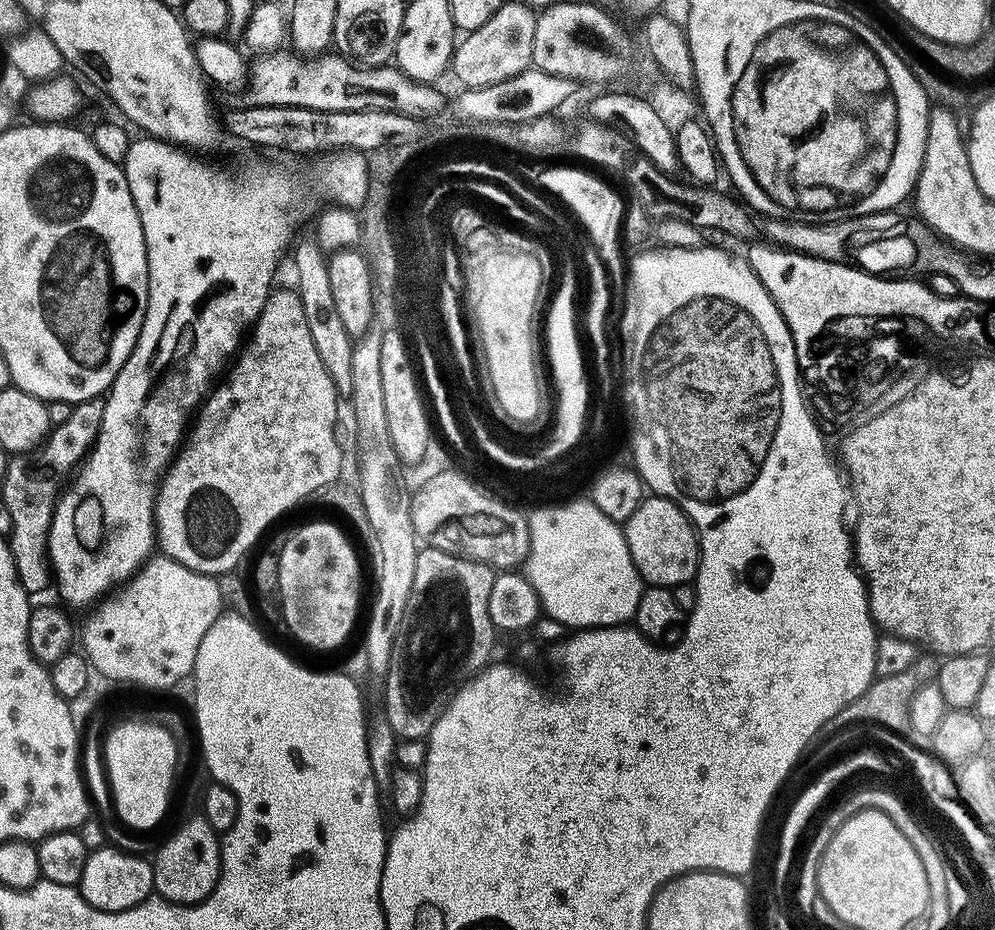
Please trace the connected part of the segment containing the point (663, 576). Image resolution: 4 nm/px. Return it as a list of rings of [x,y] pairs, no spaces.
[[[655,494],[645,495],[637,509],[630,514],[628,520],[622,524],[624,537],[630,546],[630,558],[634,558],[634,566],[640,572],[640,578],[645,585],[657,584],[663,588],[674,588],[679,583],[695,581],[696,567],[700,564],[700,541],[696,534],[696,527],[672,500]]]

